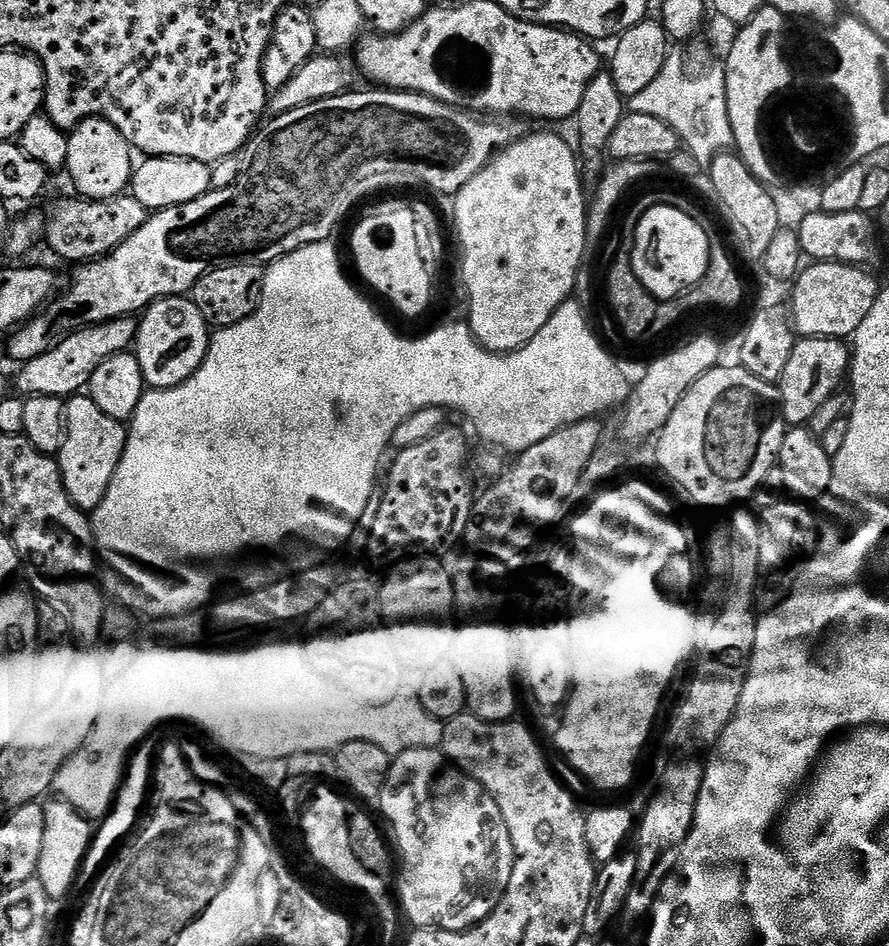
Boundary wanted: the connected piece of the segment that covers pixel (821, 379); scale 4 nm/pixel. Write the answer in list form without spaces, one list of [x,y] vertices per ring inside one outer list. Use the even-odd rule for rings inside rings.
[[[810,336],[797,339],[794,350],[790,354],[790,360],[786,365],[786,370],[778,381],[778,391],[780,402],[784,409],[784,418],[789,425],[804,426],[808,419],[815,417],[820,407],[831,398],[836,392],[836,387],[840,383],[845,383],[850,372],[850,348],[843,339],[830,336]]]

